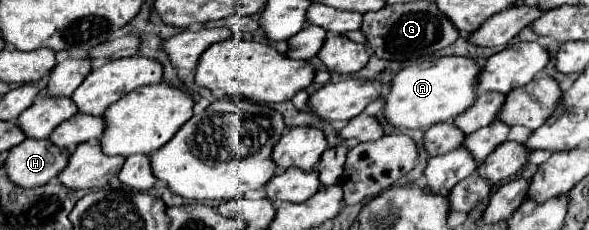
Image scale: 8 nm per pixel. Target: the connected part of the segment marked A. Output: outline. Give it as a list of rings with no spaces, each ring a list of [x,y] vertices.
[[[441,56],[399,70],[385,94],[383,116],[387,124],[407,130],[427,130],[433,124],[455,120],[477,98],[473,88],[477,84],[477,72],[481,72],[481,66],[461,56]]]

